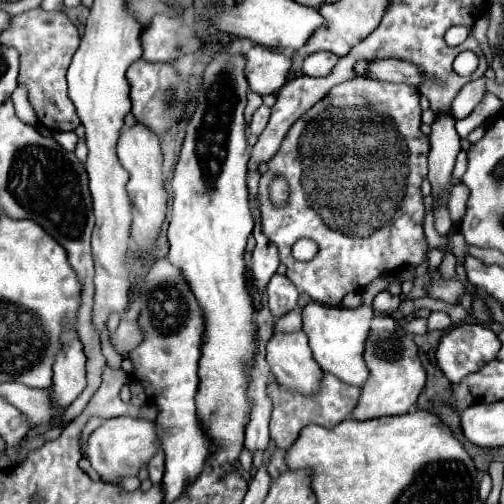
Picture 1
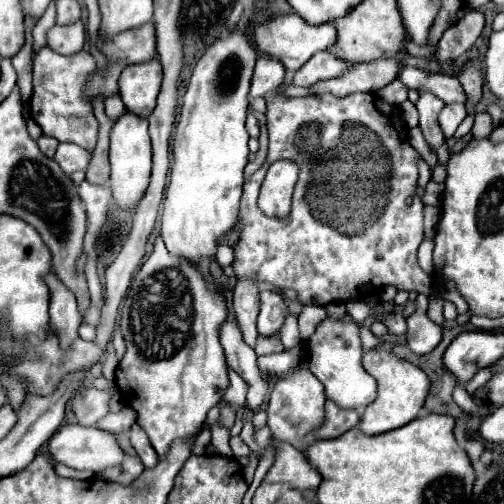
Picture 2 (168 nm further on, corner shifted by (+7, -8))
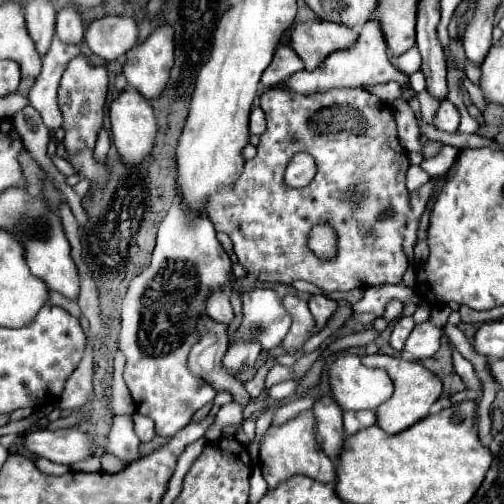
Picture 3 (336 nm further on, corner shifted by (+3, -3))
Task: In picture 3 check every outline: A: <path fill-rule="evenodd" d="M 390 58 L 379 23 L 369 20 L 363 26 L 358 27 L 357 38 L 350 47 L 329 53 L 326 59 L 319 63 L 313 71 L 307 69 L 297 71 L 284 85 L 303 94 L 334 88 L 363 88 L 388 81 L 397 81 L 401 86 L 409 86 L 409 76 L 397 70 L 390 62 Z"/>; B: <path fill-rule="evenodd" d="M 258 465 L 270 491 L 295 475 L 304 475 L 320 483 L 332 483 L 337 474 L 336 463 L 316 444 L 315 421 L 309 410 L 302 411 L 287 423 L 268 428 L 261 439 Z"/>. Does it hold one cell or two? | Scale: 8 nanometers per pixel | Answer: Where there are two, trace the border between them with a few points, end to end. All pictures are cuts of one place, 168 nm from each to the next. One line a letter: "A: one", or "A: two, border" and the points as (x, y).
A: one
B: one

